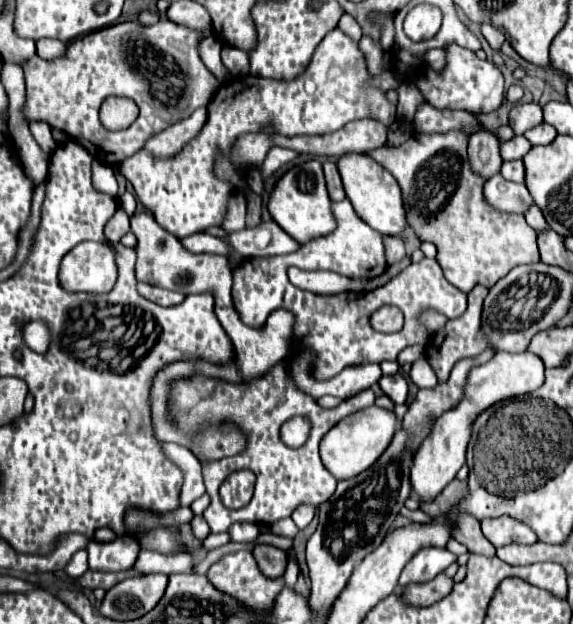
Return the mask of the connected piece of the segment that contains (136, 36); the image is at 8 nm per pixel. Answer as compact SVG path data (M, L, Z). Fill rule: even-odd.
M161 18L157 24L151 26L133 20L133 22L121 22L121 24L95 30L87 36L69 42L65 56L59 56L55 60L43 60L35 54L33 58L21 62L21 68L25 72L25 84L27 84L27 98L21 112L29 122L43 120L49 126L63 130L65 134L69 132L69 136L75 142L79 142L89 154L93 152L95 160L117 166L127 156L143 148L147 138L163 132L165 128L169 128L179 120L185 120L199 106L207 106L211 102L211 98L219 88L219 82L199 56L199 44L203 38L205 38L203 32L193 32L191 28L175 24L173 20L167 18ZM109 96L125 96L139 106L141 110L139 118L129 128L111 132L101 124L99 108L103 100Z

